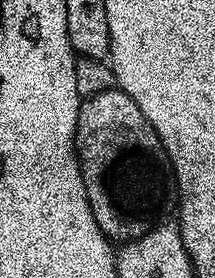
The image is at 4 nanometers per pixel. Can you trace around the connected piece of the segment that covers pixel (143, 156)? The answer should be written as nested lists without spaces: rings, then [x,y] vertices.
[[[119,88],[81,99],[74,143],[90,210],[109,240],[127,242],[145,236],[167,217],[164,215],[171,208],[173,211],[177,207],[176,177],[172,175],[172,164],[166,150],[139,106]]]

